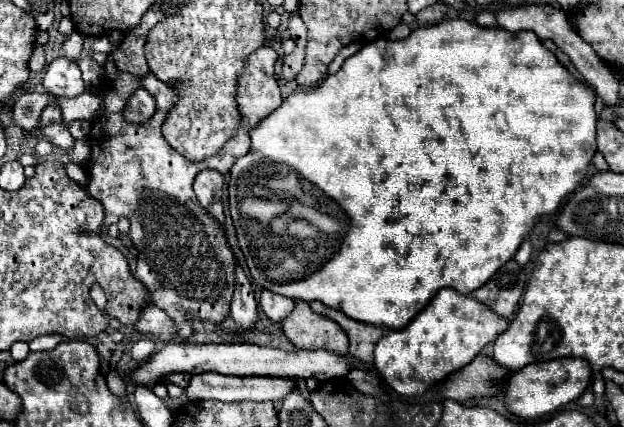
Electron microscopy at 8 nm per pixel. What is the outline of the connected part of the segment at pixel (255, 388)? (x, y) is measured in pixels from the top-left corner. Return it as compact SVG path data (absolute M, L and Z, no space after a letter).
M215 371L197 373L191 377L187 397L191 401L277 401L297 389L297 381L289 377L235 377Z

